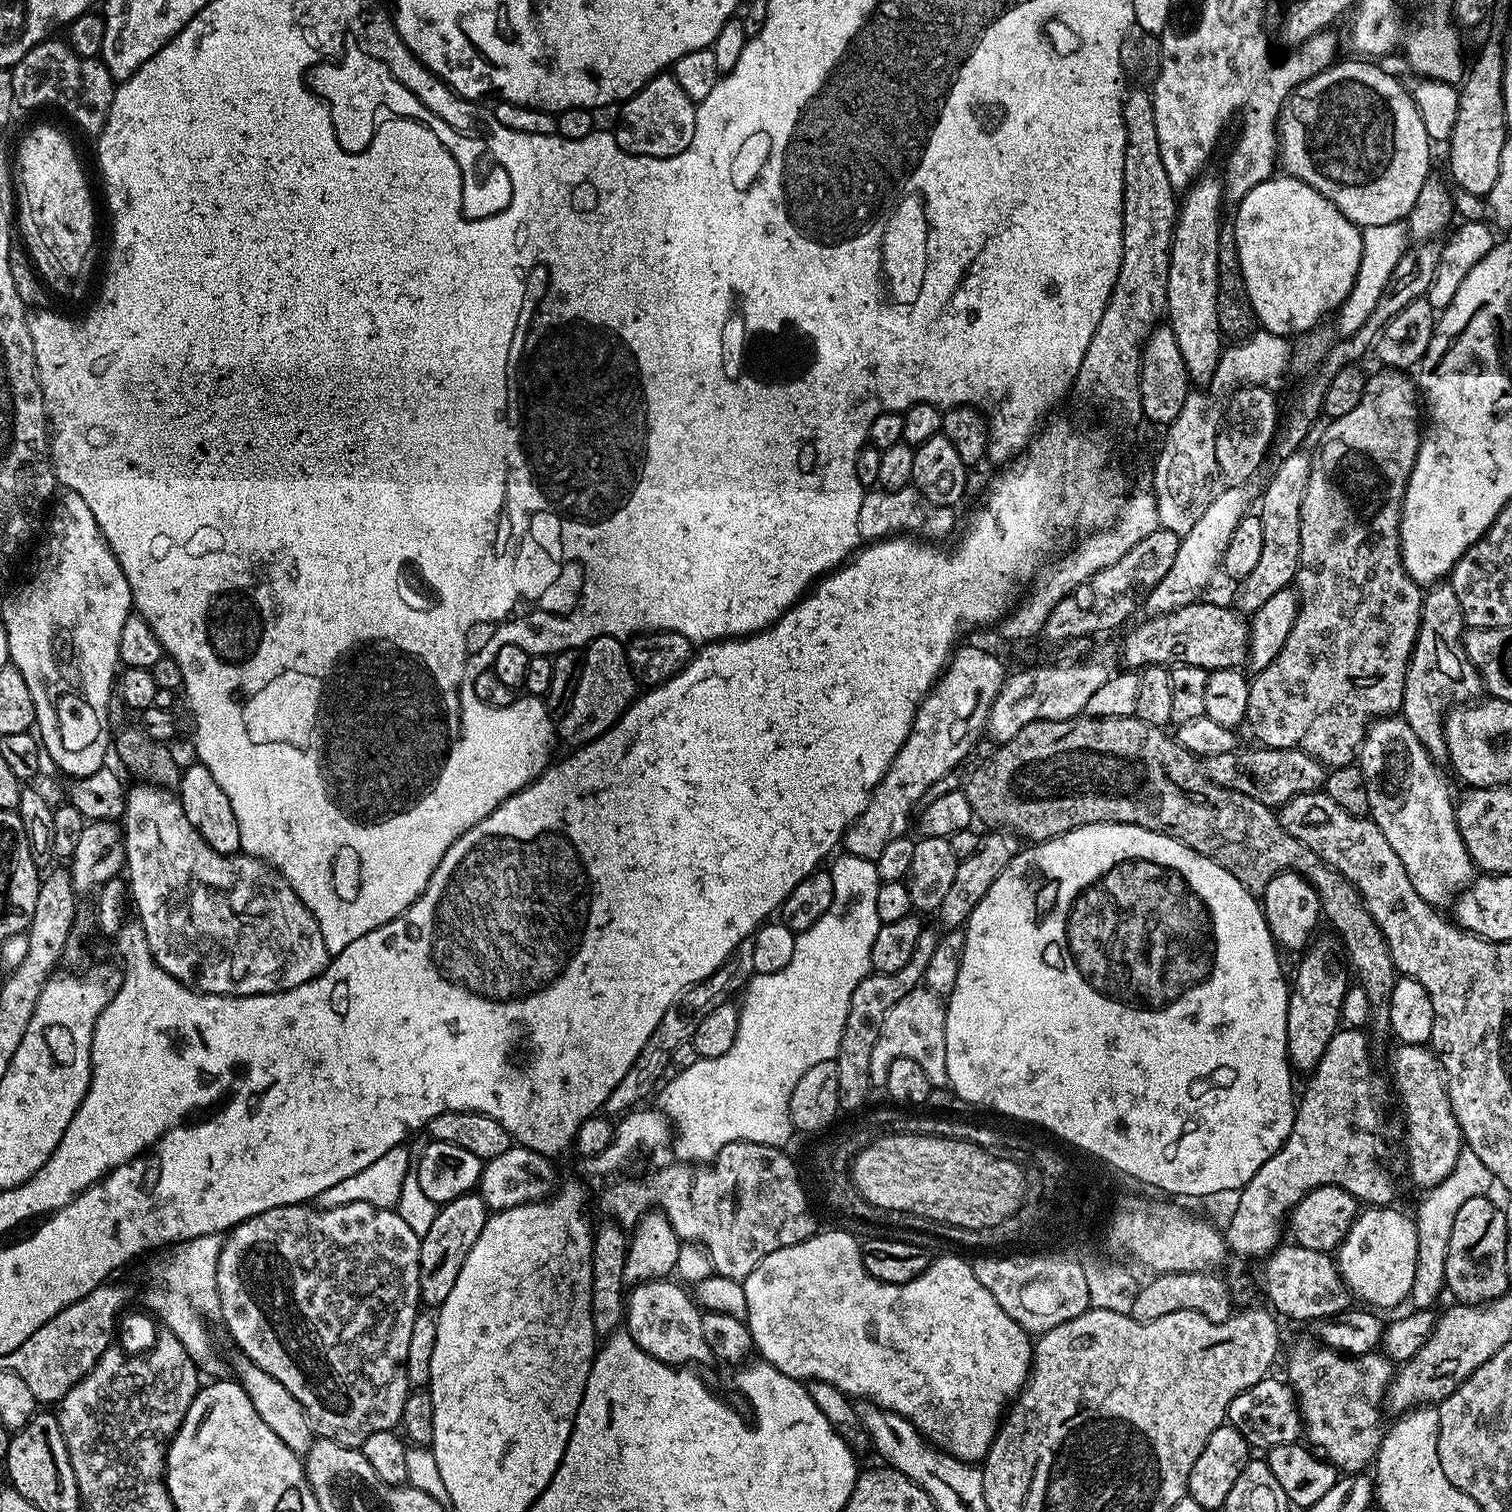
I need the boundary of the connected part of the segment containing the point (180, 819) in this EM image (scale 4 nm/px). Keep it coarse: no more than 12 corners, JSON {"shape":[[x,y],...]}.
{"shape":[[136,782],[126,883],[150,950],[215,996],[328,966],[281,872]]}

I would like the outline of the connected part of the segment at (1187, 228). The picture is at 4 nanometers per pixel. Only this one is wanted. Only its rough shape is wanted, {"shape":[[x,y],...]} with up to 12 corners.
{"shape":[[1219,175],[1183,193],[1166,278],[1167,327],[1189,381],[1220,361]]}

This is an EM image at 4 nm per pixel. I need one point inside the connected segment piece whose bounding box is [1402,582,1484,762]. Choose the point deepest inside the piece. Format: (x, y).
(1440, 675)

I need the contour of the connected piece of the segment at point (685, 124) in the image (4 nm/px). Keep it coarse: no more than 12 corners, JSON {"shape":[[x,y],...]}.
{"shape":[[671,74],[619,105],[614,139],[635,156],[690,146],[697,101]]}

